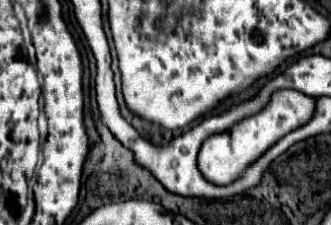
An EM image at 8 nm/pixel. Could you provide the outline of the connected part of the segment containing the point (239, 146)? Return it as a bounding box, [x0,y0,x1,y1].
[199,90,315,186]

